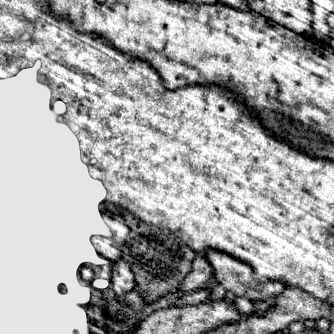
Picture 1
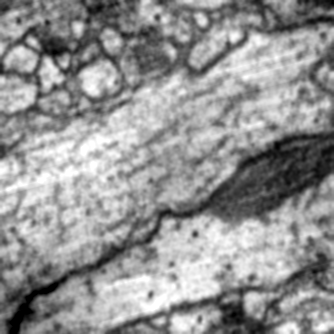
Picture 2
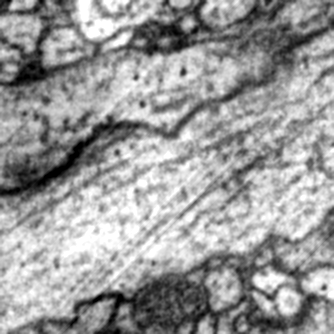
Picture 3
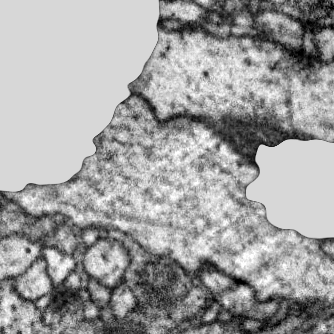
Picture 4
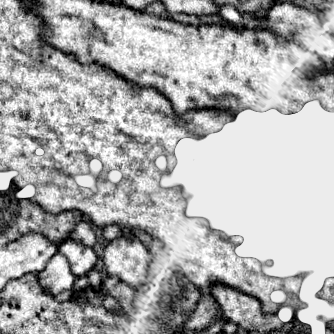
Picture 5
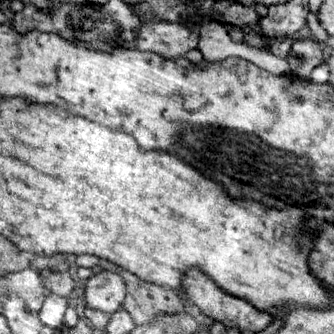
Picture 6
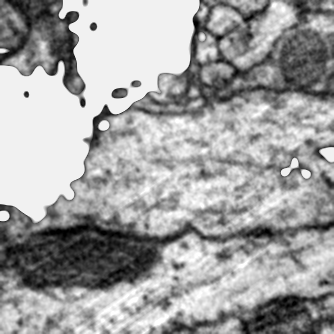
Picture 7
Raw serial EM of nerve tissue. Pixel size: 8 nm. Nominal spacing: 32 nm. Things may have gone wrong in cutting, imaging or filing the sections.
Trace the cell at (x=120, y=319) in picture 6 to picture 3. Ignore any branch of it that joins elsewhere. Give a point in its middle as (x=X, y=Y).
(x=205, y=331)

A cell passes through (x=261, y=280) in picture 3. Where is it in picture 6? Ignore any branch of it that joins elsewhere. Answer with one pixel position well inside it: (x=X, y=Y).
(x=54, y=306)

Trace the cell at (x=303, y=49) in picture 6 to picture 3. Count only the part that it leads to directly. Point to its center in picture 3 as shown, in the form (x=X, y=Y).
(x=3, y=53)

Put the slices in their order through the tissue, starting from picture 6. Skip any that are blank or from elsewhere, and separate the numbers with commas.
6, 7, 2, 4, 5, 1, 3

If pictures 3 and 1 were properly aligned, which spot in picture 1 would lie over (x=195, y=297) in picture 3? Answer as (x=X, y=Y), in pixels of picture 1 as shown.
(x=134, y=247)

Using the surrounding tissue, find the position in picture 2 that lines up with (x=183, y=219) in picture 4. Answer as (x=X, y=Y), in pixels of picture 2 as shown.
(x=180, y=114)

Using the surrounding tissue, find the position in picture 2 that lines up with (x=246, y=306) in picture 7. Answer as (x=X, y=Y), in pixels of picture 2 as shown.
(x=158, y=309)

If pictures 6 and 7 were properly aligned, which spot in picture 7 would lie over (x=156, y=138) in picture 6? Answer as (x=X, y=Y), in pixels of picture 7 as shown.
(x=182, y=243)

